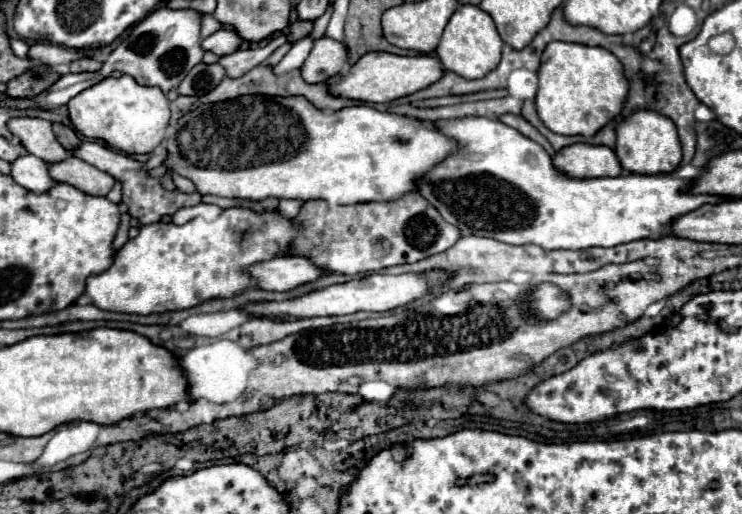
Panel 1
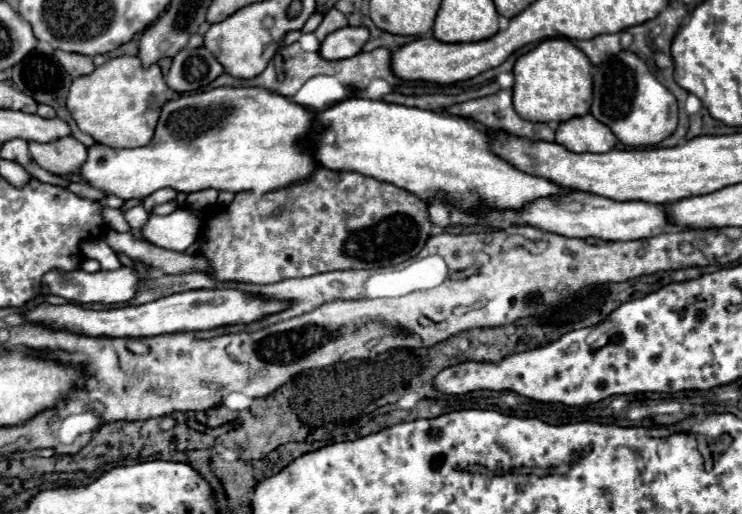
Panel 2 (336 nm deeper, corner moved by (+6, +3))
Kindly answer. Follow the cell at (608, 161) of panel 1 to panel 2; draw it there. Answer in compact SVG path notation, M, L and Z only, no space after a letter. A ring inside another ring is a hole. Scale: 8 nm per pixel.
M588 113L560 123L556 129L556 143L572 153L608 153L616 147L616 137Z

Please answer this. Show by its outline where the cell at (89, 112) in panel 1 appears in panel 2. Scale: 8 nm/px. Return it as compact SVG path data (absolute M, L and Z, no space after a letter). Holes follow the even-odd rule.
M124 55L106 61L90 75L74 79L66 105L80 131L94 137L96 143L108 147L144 147L152 141L162 105L166 103L166 89L164 77L160 87L158 65L144 69L140 59Z

